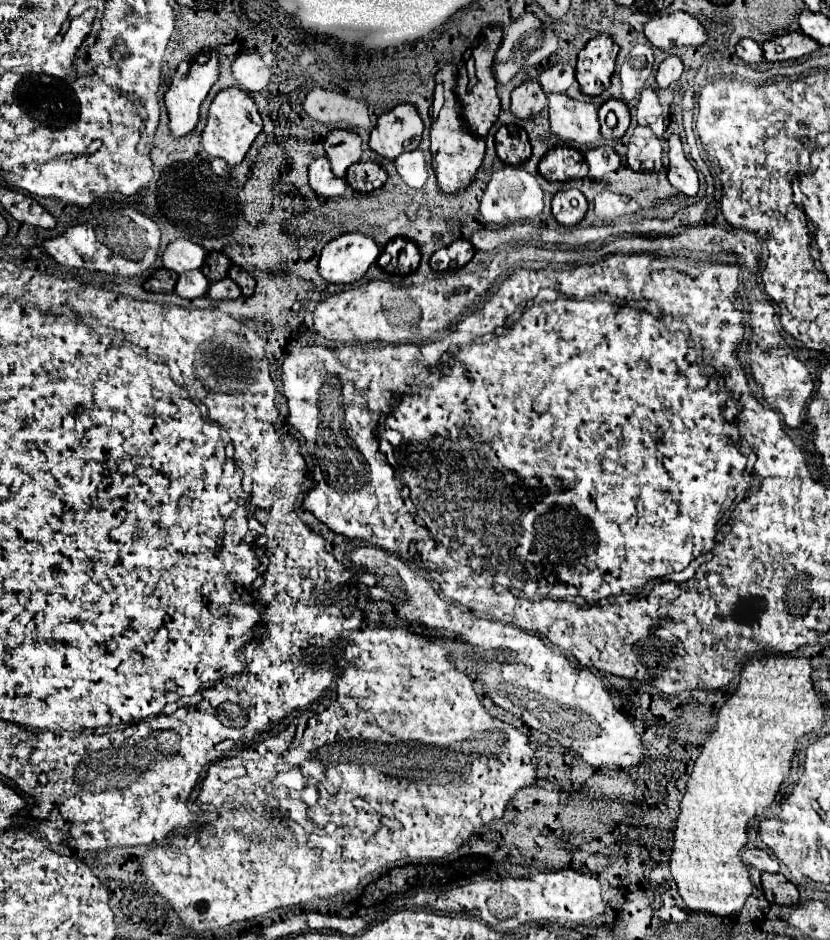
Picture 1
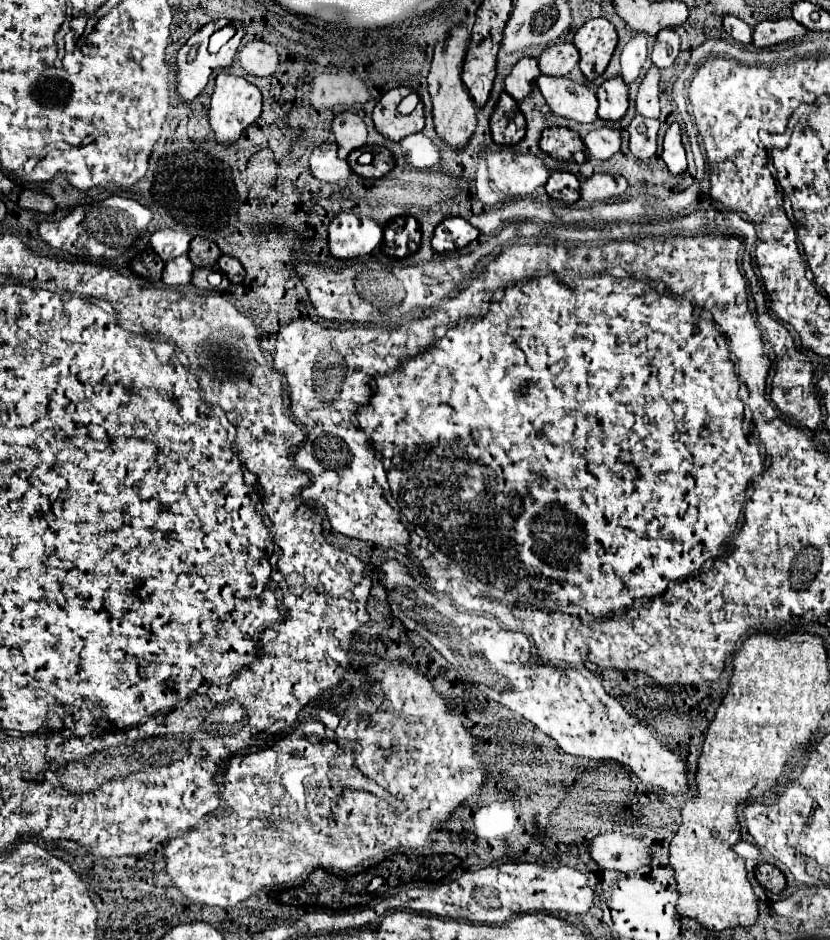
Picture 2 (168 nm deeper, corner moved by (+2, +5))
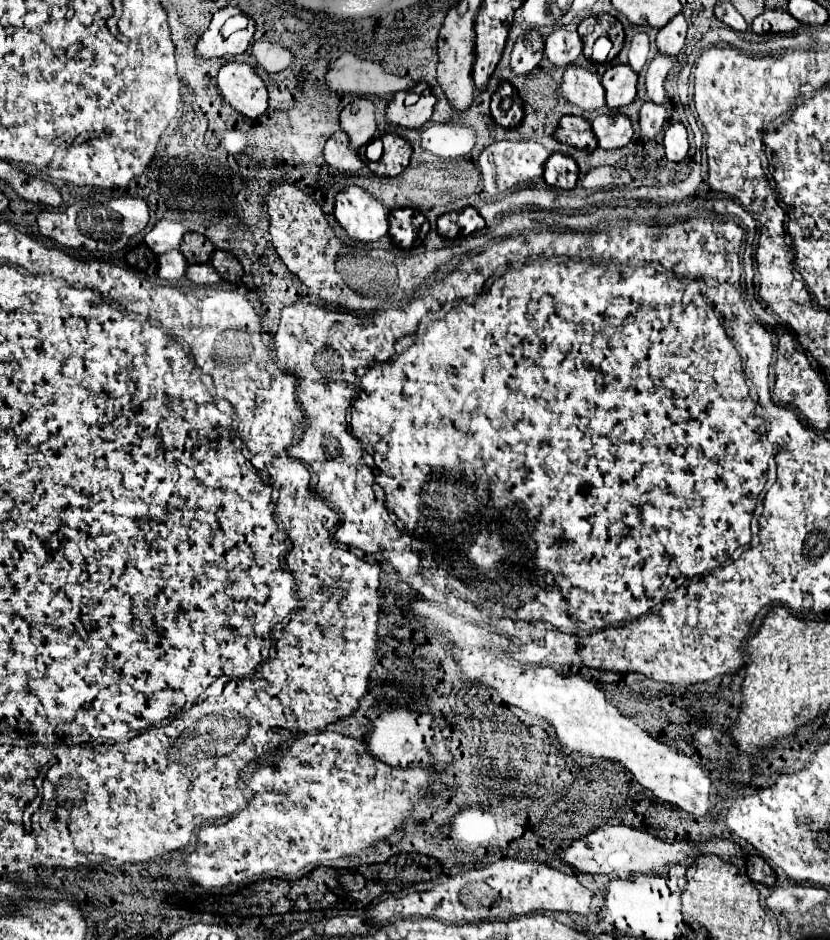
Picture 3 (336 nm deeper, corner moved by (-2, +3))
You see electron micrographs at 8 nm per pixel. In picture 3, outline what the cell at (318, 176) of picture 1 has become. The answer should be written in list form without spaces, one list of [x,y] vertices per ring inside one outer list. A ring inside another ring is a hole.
[[[337,131],[327,141],[325,161],[343,171],[357,171],[363,167],[363,161],[359,159],[359,155],[353,149],[349,149],[349,137],[343,131]]]

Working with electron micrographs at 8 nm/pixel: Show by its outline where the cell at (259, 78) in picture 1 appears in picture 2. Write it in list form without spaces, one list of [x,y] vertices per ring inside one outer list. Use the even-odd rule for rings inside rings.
[[[251,41],[247,43],[239,53],[237,59],[241,67],[255,77],[269,77],[277,69],[277,51],[269,49],[269,53],[261,53],[261,41]]]

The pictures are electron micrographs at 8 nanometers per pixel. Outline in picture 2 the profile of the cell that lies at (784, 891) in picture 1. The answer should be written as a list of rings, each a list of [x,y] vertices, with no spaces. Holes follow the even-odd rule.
[[[769,863],[757,865],[755,877],[757,877],[759,885],[761,885],[763,889],[771,891],[771,893],[783,893],[785,887],[787,887],[785,875],[783,875],[775,865],[769,865]]]

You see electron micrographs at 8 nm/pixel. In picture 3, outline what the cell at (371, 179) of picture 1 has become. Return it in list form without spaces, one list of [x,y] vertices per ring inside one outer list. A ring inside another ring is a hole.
[[[383,133],[381,141],[383,141],[381,159],[375,161],[375,163],[369,161],[367,165],[375,175],[395,177],[409,165],[409,157],[413,153],[413,147],[411,147],[411,143],[407,139],[403,139],[403,137],[395,135],[395,133]]]

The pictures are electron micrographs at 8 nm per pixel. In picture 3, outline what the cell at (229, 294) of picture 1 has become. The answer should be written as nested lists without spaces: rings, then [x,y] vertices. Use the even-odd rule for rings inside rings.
[[[189,265],[185,271],[185,277],[193,281],[195,285],[217,285],[221,283],[221,277],[215,273],[211,265]]]

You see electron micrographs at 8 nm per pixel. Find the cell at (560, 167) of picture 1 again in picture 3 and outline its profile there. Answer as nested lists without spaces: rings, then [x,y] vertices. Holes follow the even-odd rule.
[[[565,115],[559,121],[559,127],[555,131],[555,139],[565,143],[565,145],[573,145],[577,149],[589,149],[595,151],[597,147],[597,139],[593,137],[593,129],[589,129],[589,121],[577,115]]]

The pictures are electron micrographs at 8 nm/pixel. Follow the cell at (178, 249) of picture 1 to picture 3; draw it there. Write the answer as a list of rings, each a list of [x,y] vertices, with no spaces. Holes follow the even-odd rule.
[[[161,219],[145,235],[145,243],[153,253],[159,255],[159,253],[165,253],[165,251],[171,251],[171,249],[179,249],[183,233],[185,233],[185,227],[181,223]]]

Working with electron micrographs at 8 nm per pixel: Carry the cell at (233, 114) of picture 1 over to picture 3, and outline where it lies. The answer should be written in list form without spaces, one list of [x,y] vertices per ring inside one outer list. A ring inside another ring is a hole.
[[[229,61],[219,69],[219,91],[235,111],[257,119],[267,109],[265,81],[247,63]]]

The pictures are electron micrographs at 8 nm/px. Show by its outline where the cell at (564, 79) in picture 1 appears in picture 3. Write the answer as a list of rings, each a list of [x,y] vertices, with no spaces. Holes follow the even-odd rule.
[[[557,29],[545,39],[545,55],[557,67],[571,65],[583,51],[583,41],[577,31]]]

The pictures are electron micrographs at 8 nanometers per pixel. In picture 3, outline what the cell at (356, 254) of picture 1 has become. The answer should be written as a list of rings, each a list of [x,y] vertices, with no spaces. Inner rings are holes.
[[[349,185],[335,197],[335,217],[351,239],[371,243],[387,235],[387,211],[367,189]]]

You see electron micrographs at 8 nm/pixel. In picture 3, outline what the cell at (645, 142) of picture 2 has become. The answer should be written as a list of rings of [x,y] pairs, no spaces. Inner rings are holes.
[[[645,101],[641,111],[639,111],[639,125],[641,125],[641,133],[643,133],[643,139],[647,141],[649,137],[653,137],[655,133],[659,133],[659,129],[663,127],[665,123],[665,105],[657,105],[657,103],[651,103],[651,101]]]

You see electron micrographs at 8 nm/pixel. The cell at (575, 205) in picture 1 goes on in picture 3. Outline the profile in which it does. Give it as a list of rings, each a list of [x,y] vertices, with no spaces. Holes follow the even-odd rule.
[[[551,153],[549,161],[545,161],[545,183],[561,189],[573,189],[577,183],[577,163],[563,153]]]

